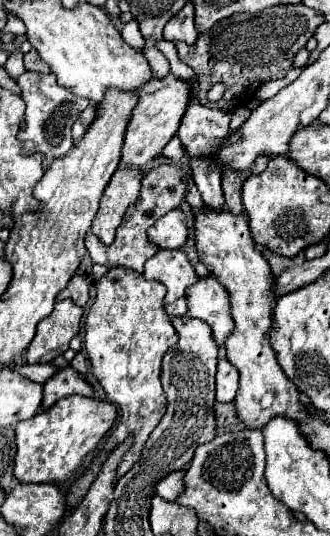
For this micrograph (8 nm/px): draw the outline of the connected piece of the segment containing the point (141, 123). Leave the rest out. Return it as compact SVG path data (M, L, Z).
M169 73L163 79L153 77L151 81L147 81L139 89L139 103L127 127L121 161L131 165L145 165L153 161L161 153L161 149L171 141L171 137L177 133L181 119L191 103L191 95L193 95L193 85L183 79L177 79L173 73Z

